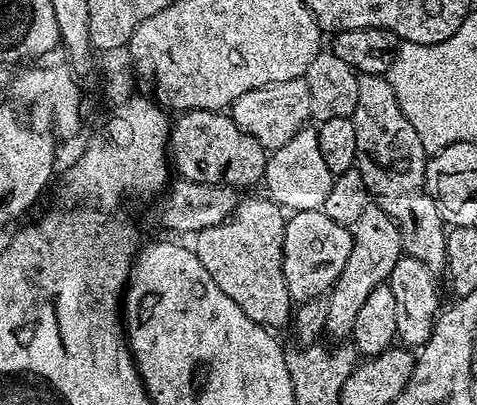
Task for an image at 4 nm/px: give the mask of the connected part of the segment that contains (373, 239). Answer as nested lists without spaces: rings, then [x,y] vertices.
[[[371,204],[363,208],[363,216],[355,220],[351,227],[353,247],[351,256],[347,256],[347,264],[343,264],[343,272],[339,272],[339,280],[335,280],[332,290],[327,297],[330,308],[327,313],[324,333],[333,340],[345,340],[350,337],[355,328],[355,319],[359,317],[359,307],[375,292],[375,288],[388,283],[391,276],[391,268],[403,256],[401,249],[401,233],[395,224],[395,220],[383,208]]]

